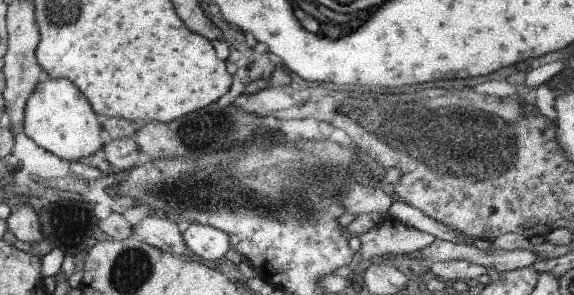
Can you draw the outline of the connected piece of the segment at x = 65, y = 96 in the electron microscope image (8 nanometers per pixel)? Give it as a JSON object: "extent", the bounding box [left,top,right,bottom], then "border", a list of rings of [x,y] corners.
{"extent":[22,80,102,160],"border":[[[44,80],[38,82],[34,92],[28,96],[24,104],[24,116],[22,116],[22,134],[30,138],[36,146],[42,150],[52,152],[54,156],[62,160],[80,160],[88,154],[100,152],[102,140],[100,140],[100,120],[94,116],[94,110],[90,108],[88,100],[82,96],[82,92],[70,82],[70,80]]]}

